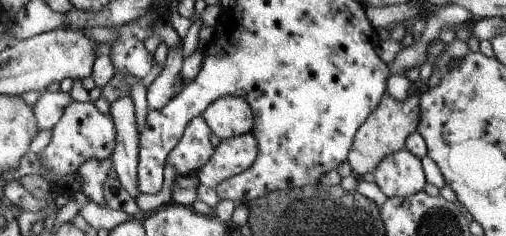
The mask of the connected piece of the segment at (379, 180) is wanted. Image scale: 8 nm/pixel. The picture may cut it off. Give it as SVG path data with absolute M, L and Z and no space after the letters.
M402 148L385 157L372 172L374 184L386 198L406 198L424 188L420 159Z

